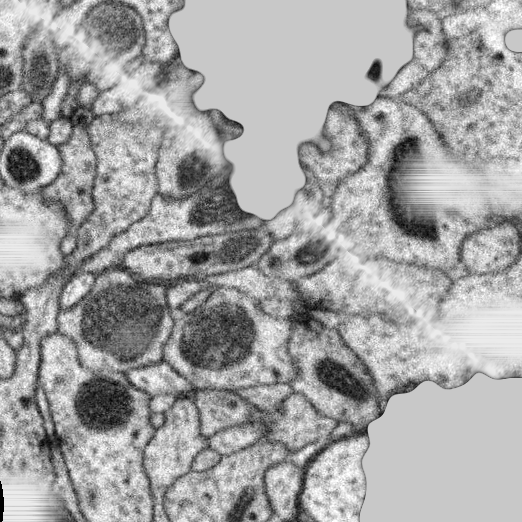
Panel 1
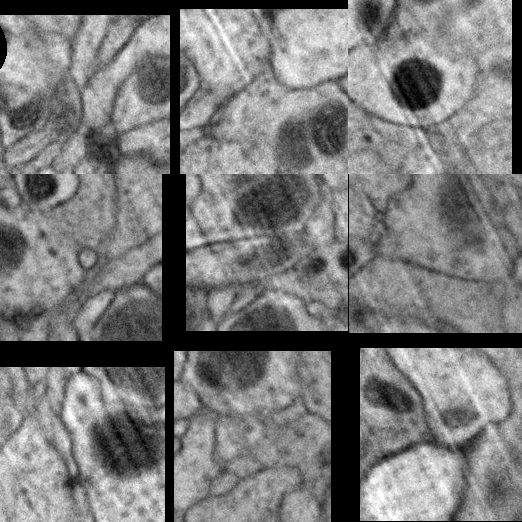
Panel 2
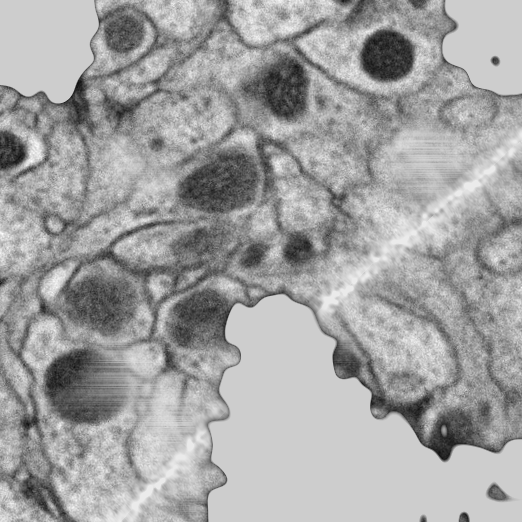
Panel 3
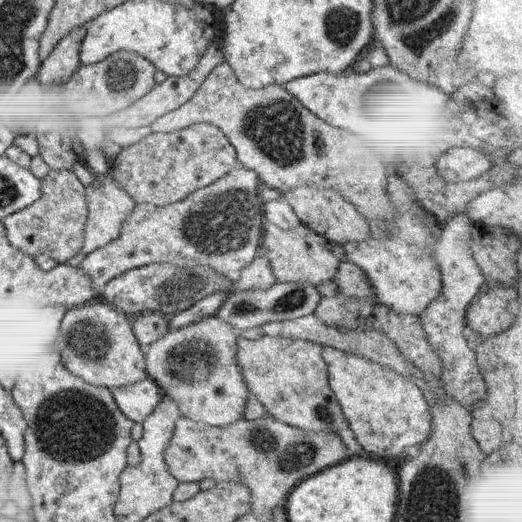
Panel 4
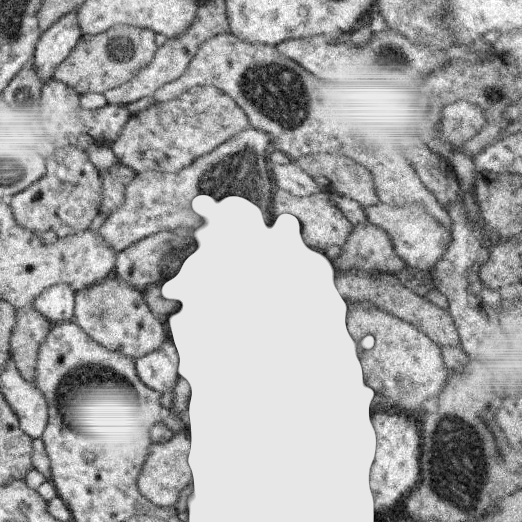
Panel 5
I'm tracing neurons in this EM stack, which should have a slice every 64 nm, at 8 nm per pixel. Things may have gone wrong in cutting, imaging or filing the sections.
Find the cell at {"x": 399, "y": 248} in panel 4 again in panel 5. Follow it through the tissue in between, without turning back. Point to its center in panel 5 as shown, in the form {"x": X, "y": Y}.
{"x": 417, "y": 238}

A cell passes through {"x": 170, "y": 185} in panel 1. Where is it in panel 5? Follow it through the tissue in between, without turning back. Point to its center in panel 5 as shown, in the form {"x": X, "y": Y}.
{"x": 168, "y": 136}

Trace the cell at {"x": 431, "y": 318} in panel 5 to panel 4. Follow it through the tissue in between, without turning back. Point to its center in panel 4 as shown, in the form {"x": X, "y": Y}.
{"x": 373, "y": 346}

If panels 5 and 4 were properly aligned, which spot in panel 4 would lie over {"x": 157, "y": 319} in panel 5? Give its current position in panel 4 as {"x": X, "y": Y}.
{"x": 142, "y": 350}

